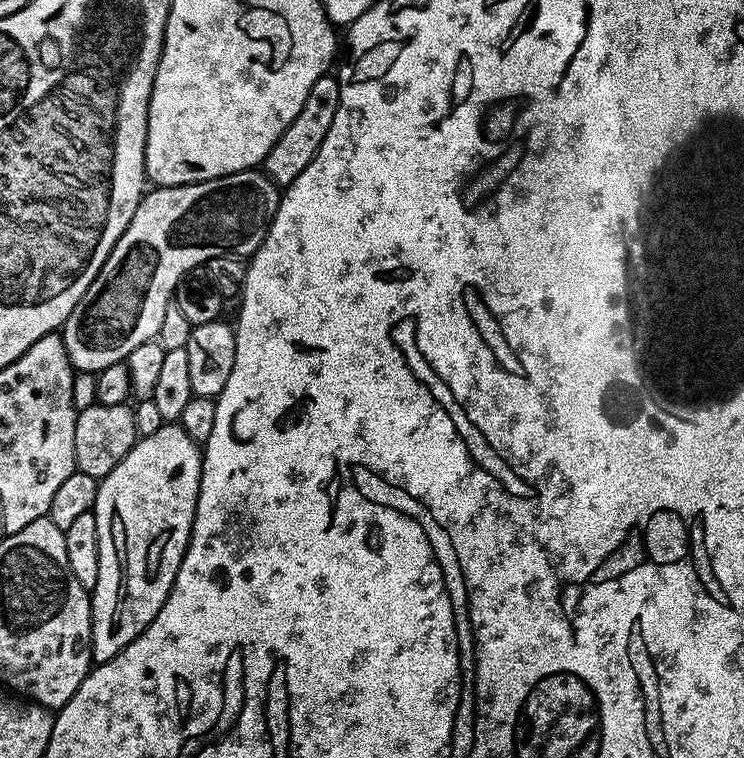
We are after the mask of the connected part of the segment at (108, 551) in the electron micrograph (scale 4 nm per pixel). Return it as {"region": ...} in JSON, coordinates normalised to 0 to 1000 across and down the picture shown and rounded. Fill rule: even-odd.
{"region":[[[226,557],[216,569],[187,577],[185,588],[177,592],[165,612],[133,635],[126,672],[132,694],[132,763],[121,777],[124,869],[129,876],[153,868],[171,850],[180,847],[180,842],[190,839],[231,782],[231,769],[258,707],[273,613],[270,587],[241,558]]]}

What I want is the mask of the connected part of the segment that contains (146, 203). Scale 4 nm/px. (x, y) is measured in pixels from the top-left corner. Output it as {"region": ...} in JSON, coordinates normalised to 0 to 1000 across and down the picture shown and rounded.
{"region":[[[349,224],[316,227],[286,237],[269,237],[263,243],[227,248],[210,245],[195,252],[185,277],[180,277],[180,288],[175,288],[175,298],[169,298],[148,330],[137,356],[126,372],[121,372],[116,388],[110,388],[105,404],[99,404],[91,423],[83,429],[86,455],[98,487],[133,493],[142,483],[163,479],[172,472],[167,470],[191,458],[198,449],[208,450],[215,442],[218,420],[223,420],[223,404],[233,394],[245,365],[294,338],[337,339],[355,318],[366,284],[376,270],[378,257],[371,239]]]}

